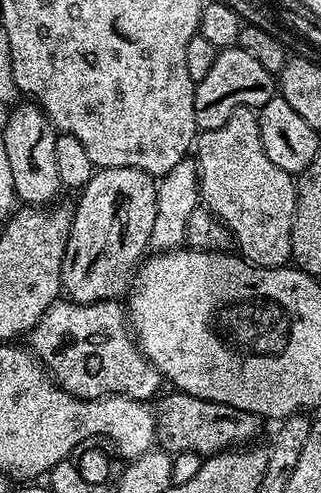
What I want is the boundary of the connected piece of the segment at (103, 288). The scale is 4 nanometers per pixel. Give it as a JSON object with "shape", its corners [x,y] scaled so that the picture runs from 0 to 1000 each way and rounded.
{"shape":[[[417,339],[302,341],[283,363],[246,385],[224,426],[224,458],[193,517],[187,584],[196,600],[243,619],[287,619],[296,611],[346,611],[389,596],[414,560],[464,503],[461,487],[480,469],[489,361]]]}

